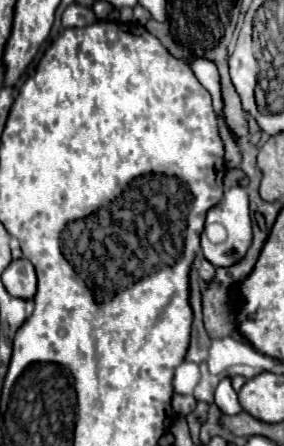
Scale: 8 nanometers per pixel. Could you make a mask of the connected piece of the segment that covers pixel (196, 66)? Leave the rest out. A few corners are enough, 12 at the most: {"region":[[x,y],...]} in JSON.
{"region":[[205,58],[191,60],[197,80],[213,96],[215,112],[221,114],[219,74]]}

